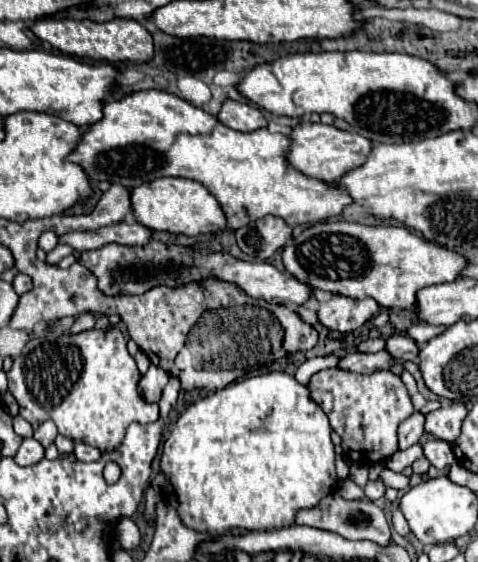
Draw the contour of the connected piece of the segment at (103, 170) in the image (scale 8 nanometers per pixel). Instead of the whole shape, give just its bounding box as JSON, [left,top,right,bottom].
[69,90,355,230]

